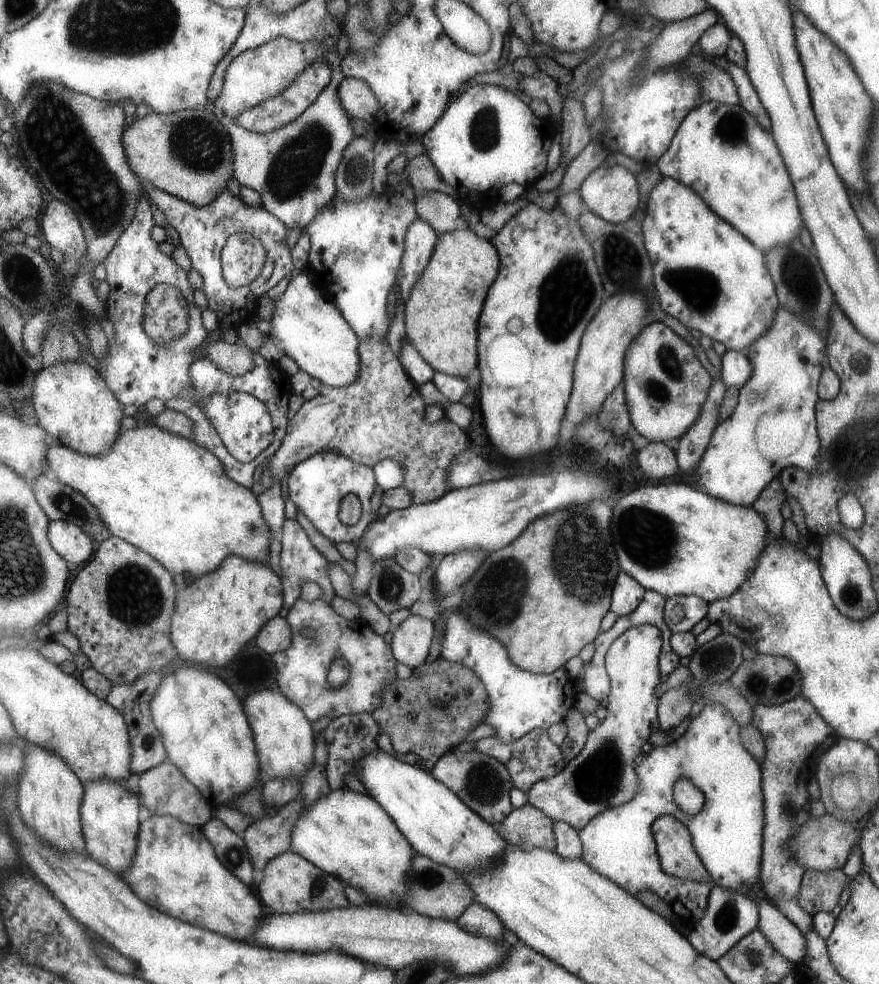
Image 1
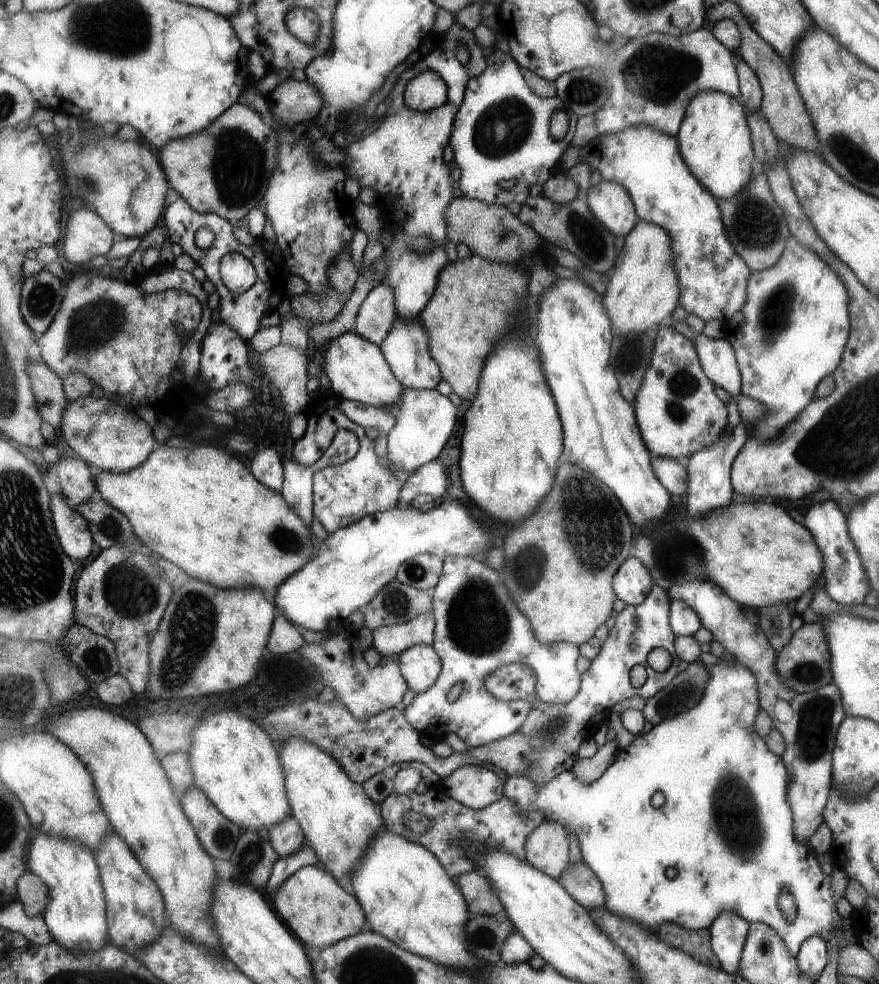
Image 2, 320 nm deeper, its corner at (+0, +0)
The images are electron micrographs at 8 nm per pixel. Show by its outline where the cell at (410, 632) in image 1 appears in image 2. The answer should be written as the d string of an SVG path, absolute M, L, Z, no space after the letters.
M433 645L412 646L396 660L415 693L424 693L433 687L443 670L442 658Z

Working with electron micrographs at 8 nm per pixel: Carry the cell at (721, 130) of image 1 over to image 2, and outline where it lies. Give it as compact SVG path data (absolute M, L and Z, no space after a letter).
M704 90L690 100L682 126L675 135L690 173L718 200L737 194L749 182L756 166L746 111L730 94Z

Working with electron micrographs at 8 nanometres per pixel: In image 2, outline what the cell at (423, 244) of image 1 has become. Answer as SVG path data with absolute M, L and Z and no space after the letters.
M379 283L360 306L353 329L378 347L398 320L396 290L389 283Z

